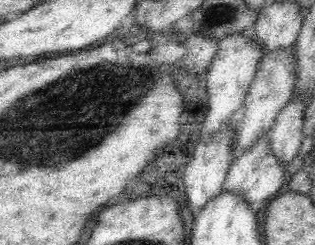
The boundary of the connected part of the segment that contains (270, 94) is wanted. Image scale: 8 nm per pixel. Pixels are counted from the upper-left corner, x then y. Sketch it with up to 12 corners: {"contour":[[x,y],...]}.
{"contour":[[295,42],[264,55],[237,117],[236,154],[291,99]]}

